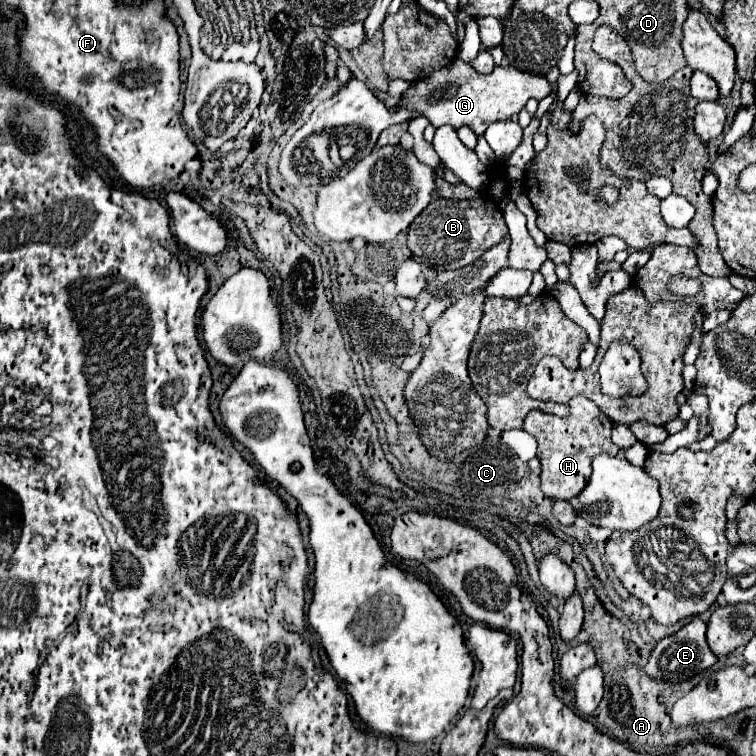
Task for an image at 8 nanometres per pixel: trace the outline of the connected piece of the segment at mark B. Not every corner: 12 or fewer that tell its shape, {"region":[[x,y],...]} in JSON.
{"region":[[490,198],[434,200],[408,248],[458,270],[508,234]]}

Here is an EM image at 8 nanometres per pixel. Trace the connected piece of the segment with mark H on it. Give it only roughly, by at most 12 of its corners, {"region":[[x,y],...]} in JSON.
{"region":[[584,396],[560,418],[528,412],[542,492],[570,500],[592,458],[618,454],[612,422]]}

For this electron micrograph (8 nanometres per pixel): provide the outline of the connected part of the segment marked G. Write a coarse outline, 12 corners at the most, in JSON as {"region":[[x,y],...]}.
{"region":[[462,60],[410,84],[402,108],[476,136],[550,92],[514,66]]}

